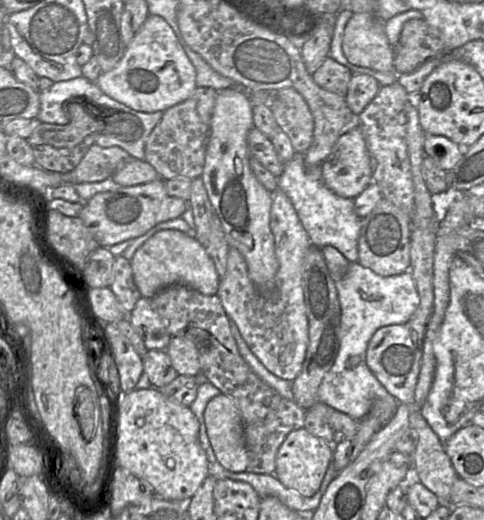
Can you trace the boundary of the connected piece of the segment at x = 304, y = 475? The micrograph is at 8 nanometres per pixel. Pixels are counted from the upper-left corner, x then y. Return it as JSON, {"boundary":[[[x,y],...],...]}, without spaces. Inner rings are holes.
{"boundary":[[[300,428],[290,432],[279,447],[274,475],[285,487],[297,491],[304,497],[312,497],[320,489],[332,459],[331,444],[314,436],[305,428]]]}

